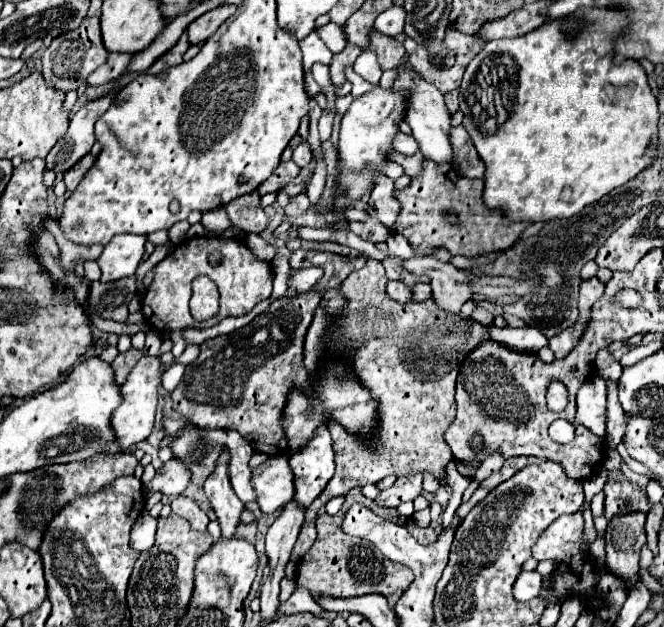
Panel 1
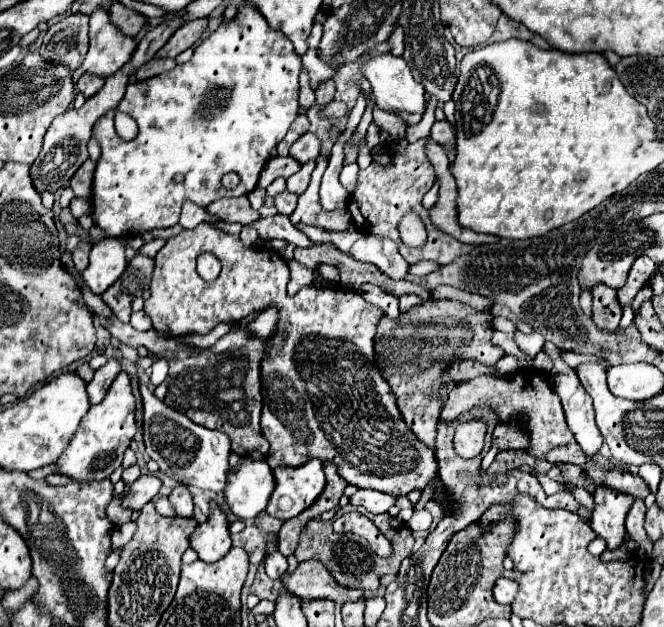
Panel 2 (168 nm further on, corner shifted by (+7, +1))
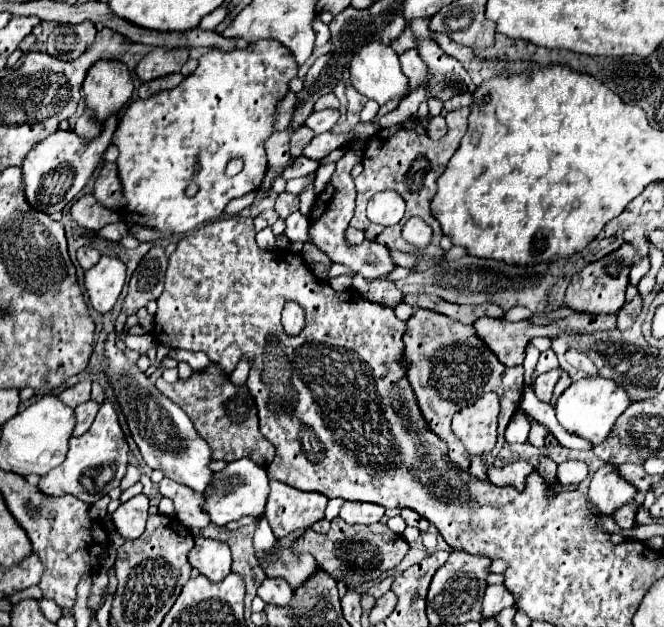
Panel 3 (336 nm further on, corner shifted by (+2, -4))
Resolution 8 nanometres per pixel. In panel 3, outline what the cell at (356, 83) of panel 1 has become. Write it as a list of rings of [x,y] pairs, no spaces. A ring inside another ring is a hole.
[[[314,18],[314,30],[316,30],[316,46],[324,46],[330,40],[328,26],[320,18]]]

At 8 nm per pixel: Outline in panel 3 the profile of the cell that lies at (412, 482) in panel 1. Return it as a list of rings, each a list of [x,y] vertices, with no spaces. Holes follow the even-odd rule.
[[[344,502],[340,510],[340,518],[348,524],[374,524],[380,522],[386,508],[380,504],[368,504],[368,502]]]

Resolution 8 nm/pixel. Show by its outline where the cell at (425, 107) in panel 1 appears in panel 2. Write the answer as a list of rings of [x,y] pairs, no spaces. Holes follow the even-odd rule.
[[[379,53],[379,55],[369,55],[367,59],[361,61],[361,73],[363,77],[371,83],[375,103],[383,111],[397,113],[405,119],[407,125],[415,125],[421,121],[421,115],[425,113],[425,89],[421,83],[417,83],[407,69],[407,63],[401,57],[395,57],[391,53]],[[407,105],[411,105],[411,113],[407,113]]]

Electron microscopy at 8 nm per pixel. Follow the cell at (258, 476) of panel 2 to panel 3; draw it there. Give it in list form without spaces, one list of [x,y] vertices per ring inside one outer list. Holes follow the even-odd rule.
[[[242,458],[236,462],[230,462],[222,472],[214,474],[212,486],[206,490],[206,504],[204,510],[210,514],[210,520],[216,526],[226,526],[228,522],[240,520],[244,516],[260,518],[264,514],[264,506],[268,500],[268,476],[262,466],[252,462],[250,458]]]

